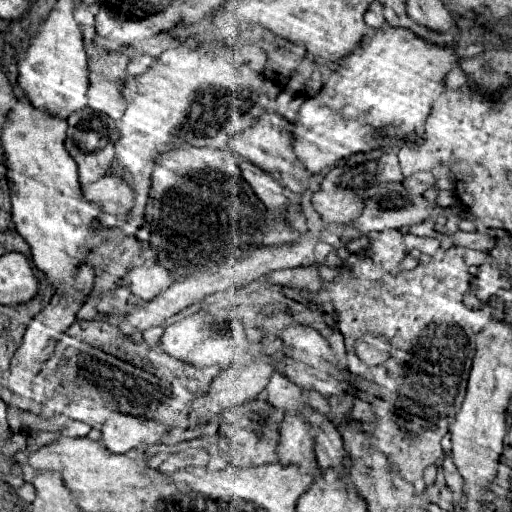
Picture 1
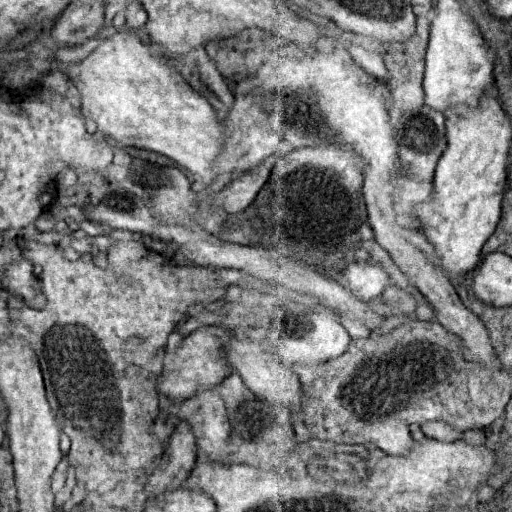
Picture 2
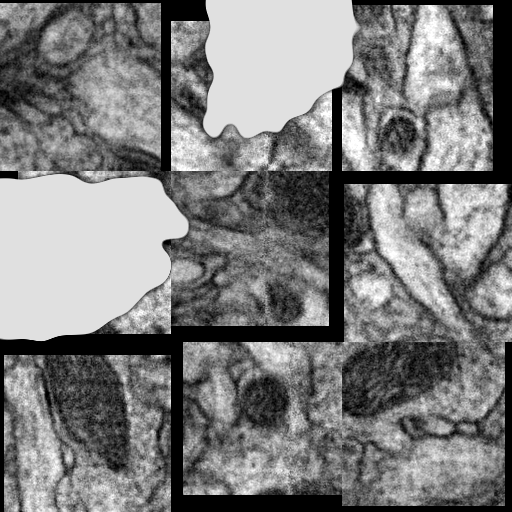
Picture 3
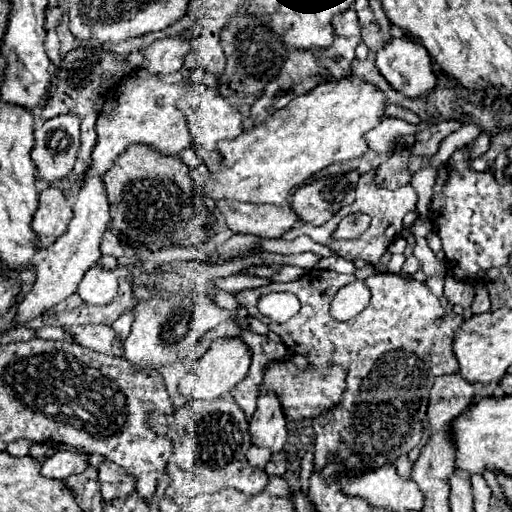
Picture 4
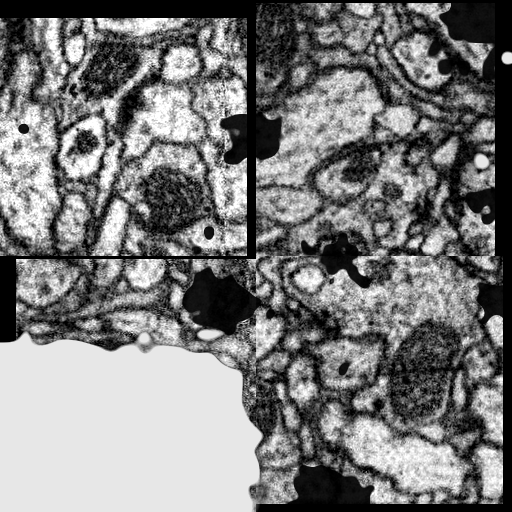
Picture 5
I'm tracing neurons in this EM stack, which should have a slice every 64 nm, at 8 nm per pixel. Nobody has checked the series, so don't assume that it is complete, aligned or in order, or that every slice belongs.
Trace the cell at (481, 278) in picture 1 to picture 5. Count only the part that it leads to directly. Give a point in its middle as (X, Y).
(487, 260)

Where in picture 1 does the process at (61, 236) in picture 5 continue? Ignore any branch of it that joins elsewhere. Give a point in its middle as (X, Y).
(117, 194)

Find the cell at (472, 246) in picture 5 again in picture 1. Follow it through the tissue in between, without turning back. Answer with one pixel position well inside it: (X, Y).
(504, 151)

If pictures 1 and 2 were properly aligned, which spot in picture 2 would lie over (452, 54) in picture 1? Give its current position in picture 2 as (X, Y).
(59, 54)

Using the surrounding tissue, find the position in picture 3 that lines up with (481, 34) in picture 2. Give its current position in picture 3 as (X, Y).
(461, 39)

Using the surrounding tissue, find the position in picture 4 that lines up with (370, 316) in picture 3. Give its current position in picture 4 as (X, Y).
(105, 319)

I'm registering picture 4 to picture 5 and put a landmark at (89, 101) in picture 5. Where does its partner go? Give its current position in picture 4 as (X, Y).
(65, 98)

